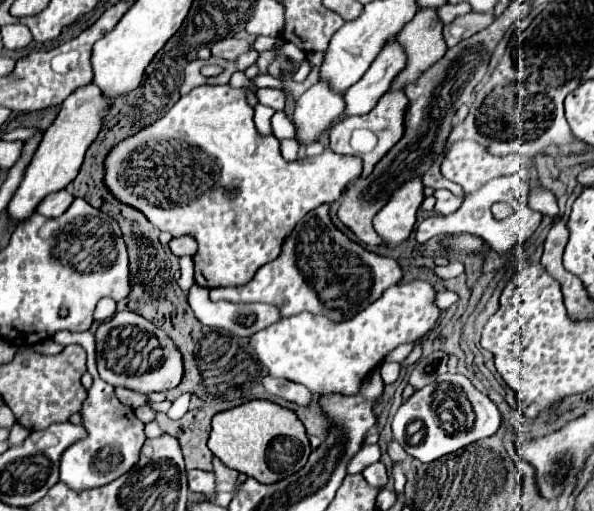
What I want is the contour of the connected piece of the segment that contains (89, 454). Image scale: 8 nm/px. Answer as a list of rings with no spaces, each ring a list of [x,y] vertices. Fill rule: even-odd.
[[[66,330],[56,332],[52,338],[55,342],[67,346],[69,344],[80,344],[87,353],[87,371],[93,377],[93,386],[87,390],[85,406],[81,408],[81,426],[87,430],[87,436],[83,440],[77,440],[71,444],[65,454],[61,456],[61,480],[75,490],[85,490],[85,488],[95,488],[95,486],[105,486],[117,476],[123,476],[133,468],[139,460],[139,450],[143,446],[145,432],[143,432],[143,422],[133,414],[131,408],[123,406],[115,392],[113,386],[107,384],[105,380],[99,378],[96,364],[95,337],[89,330],[85,332],[69,332]]]

